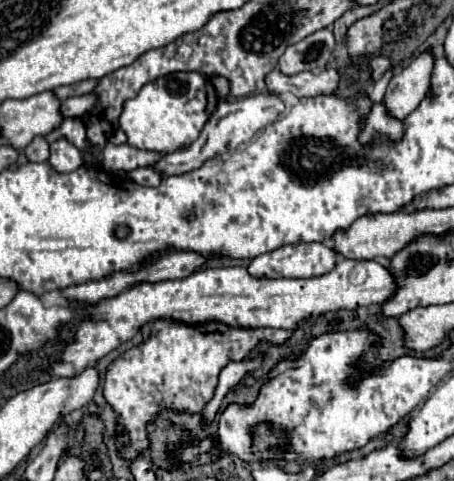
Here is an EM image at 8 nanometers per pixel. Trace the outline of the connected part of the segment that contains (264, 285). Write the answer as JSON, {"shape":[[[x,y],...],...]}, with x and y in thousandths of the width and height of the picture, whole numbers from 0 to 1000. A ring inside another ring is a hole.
{"shape":[[[758,538],[727,568],[705,572],[705,576],[683,576],[683,580],[573,580],[573,576],[555,576],[542,555],[502,555],[502,559],[445,559],[405,580],[370,580],[370,584],[348,584],[348,588],[317,584],[317,588],[295,593],[291,601],[278,601],[260,617],[220,626],[207,642],[198,642],[198,659],[207,663],[189,663],[176,672],[176,680],[163,688],[167,709],[141,726],[137,751],[110,767],[110,780],[145,784],[145,788],[172,784],[194,763],[203,763],[211,751],[220,751],[229,738],[251,730],[260,717],[291,705],[295,692],[317,672],[335,672],[339,663],[357,663],[357,659],[374,659],[374,663],[419,672],[419,676],[471,663],[507,680],[652,684],[656,672],[670,663],[700,659],[705,651],[722,651],[722,647],[789,642],[797,634],[841,630],[850,626],[850,617],[859,617],[859,609],[868,609],[868,580],[859,576],[850,555],[841,555],[828,543],[775,543],[775,538]]]}

